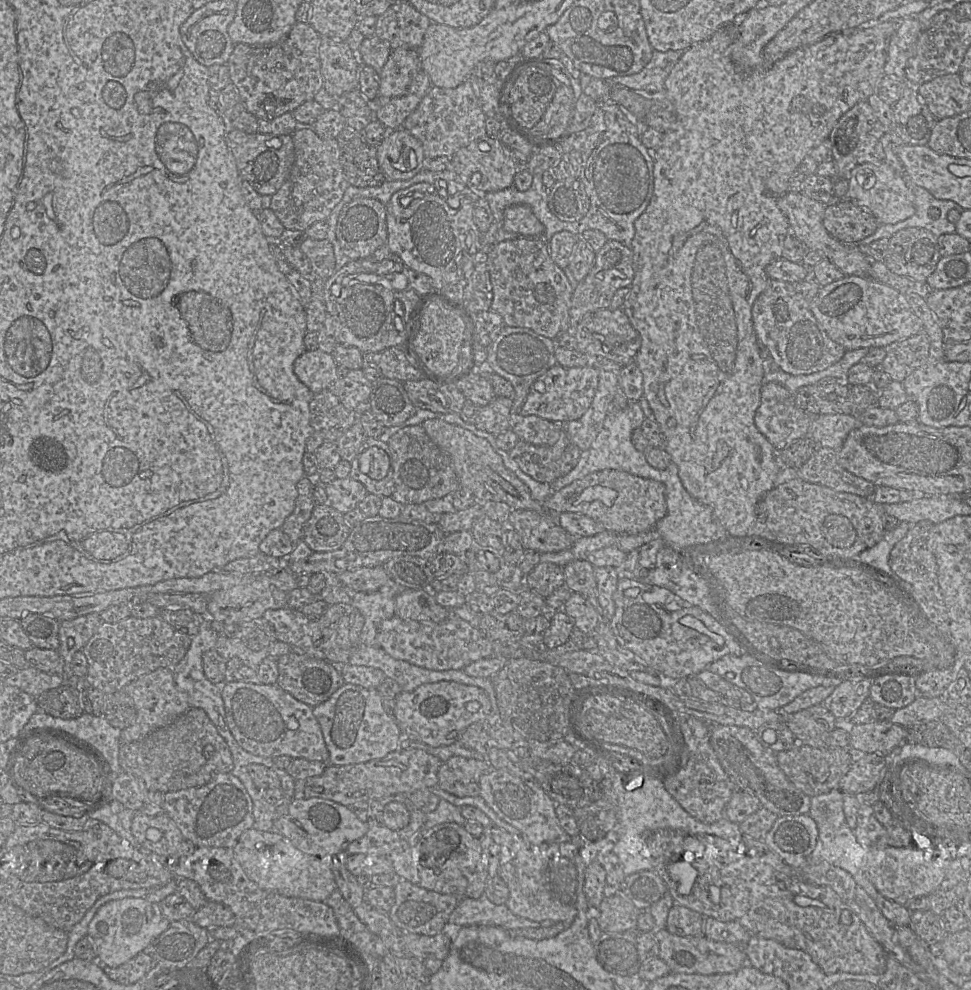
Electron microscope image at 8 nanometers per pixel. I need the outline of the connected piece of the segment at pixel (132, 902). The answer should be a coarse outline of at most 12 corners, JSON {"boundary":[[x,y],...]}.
{"boundary":[[159,903],[102,905],[86,937],[116,968],[170,925]]}

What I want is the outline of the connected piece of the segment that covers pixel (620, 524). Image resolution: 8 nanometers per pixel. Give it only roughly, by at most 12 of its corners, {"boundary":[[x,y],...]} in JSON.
{"boundary":[[615,469],[552,492],[555,514],[605,531],[653,529],[667,513],[663,483]]}

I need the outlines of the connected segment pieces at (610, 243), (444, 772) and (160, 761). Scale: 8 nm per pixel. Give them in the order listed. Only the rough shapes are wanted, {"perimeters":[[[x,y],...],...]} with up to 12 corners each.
{"perimeters":[[[608,240],[573,290],[573,334],[587,314],[609,308],[630,287],[633,252]],[[453,756],[437,786],[457,797],[480,795],[488,760]],[[190,707],[120,744],[122,772],[161,793],[234,767],[206,712]]]}

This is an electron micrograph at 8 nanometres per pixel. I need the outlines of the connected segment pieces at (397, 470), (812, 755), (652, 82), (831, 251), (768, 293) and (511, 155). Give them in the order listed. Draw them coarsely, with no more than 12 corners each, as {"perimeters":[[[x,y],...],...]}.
{"perimeters":[[[421,424],[388,441],[391,497],[421,504],[460,483]],[[803,744],[778,752],[788,780],[810,797],[837,788],[847,748]],[[653,50],[638,73],[611,78],[635,91],[661,92],[681,51]],[[791,190],[778,197],[791,232],[845,276],[870,277],[872,260],[824,227],[826,205]],[[769,279],[752,308],[759,343],[792,375],[846,351],[811,312],[820,288]],[[481,137],[450,160],[468,187],[497,192],[514,185],[528,161],[498,138]]]}

